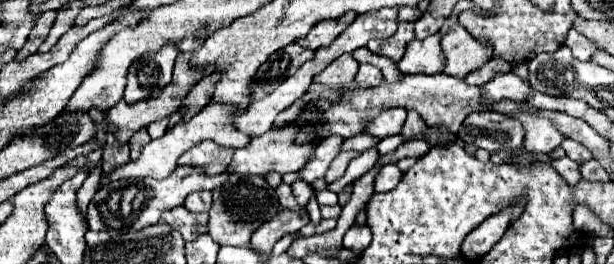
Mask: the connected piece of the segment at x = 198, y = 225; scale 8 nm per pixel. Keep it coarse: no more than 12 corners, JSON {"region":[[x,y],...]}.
{"region":[[183,205],[161,219],[185,241],[207,233],[207,213],[191,213]]}

